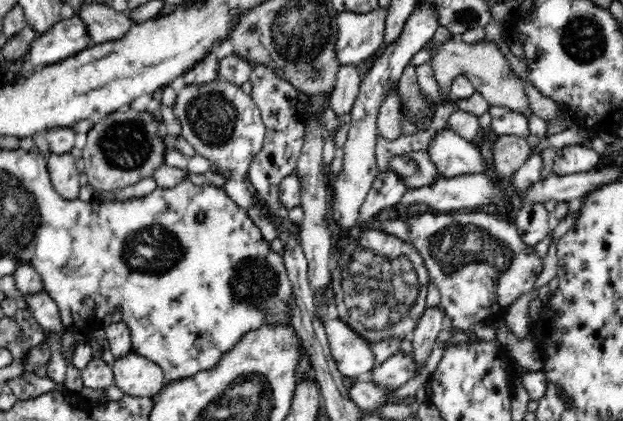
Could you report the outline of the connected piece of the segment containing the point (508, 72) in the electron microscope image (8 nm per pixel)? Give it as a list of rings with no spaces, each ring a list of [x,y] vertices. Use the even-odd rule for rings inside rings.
[[[487,37],[471,44],[464,43],[458,38],[450,40],[450,42],[442,44],[442,46],[438,46],[438,50],[434,52],[434,56],[430,58],[430,61],[434,69],[440,96],[444,102],[452,99],[450,94],[451,82],[458,75],[464,75],[468,77],[474,89],[486,98],[491,106],[506,106],[530,116],[531,110],[527,105],[523,83],[516,77],[510,67],[508,58],[498,47],[498,44]]]

